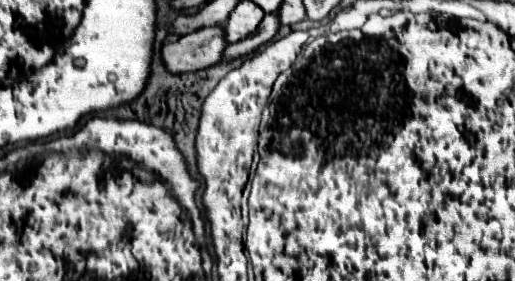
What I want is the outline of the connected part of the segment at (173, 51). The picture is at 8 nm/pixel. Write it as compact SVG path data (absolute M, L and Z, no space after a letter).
M204 27L176 41L166 41L160 49L162 63L168 73L190 73L206 69L220 61L220 55L226 47L222 41L222 27Z

